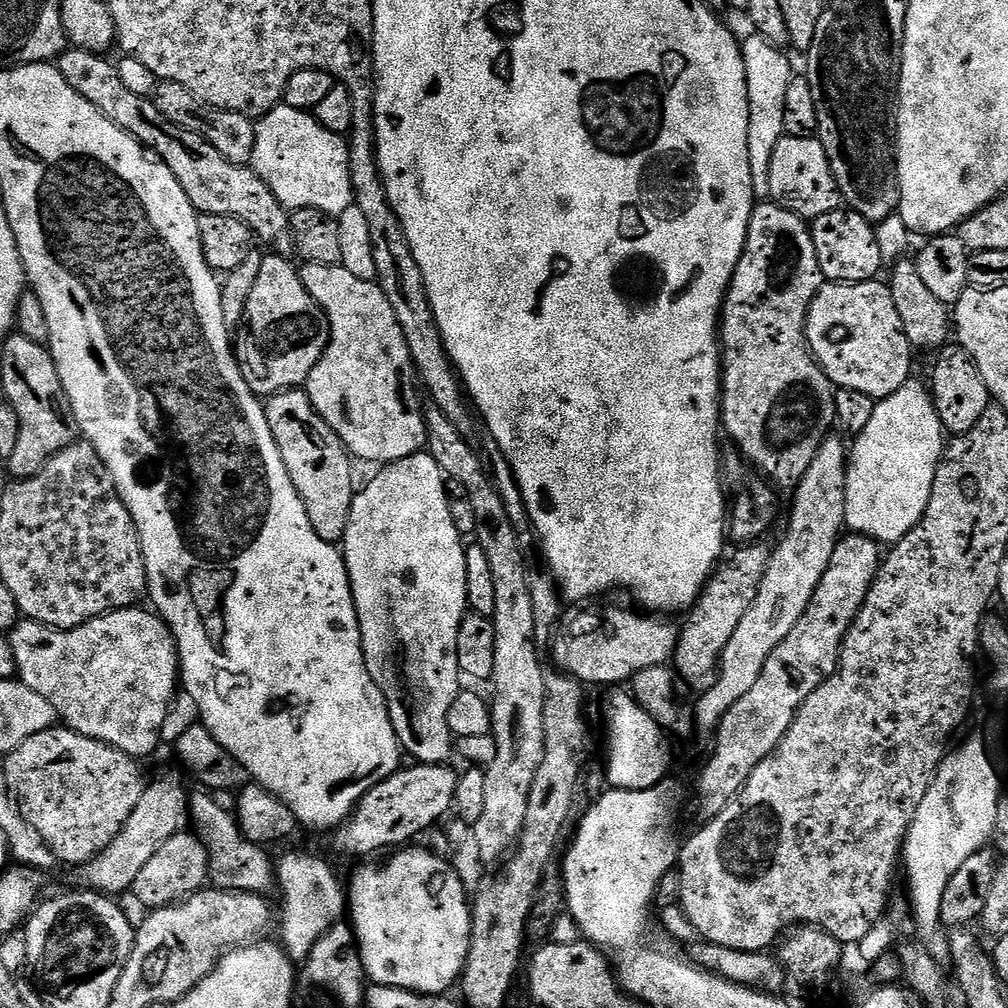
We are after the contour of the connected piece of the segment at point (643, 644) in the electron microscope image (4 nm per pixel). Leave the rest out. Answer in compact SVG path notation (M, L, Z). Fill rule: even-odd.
M576 612L573 616L565 615L563 619L559 621L558 627L555 629L554 635L556 637L552 640L552 660L557 669L563 675L571 676L574 680L579 680L581 685L589 686L588 684L620 684L623 682L631 681L633 676L637 676L639 672L642 670L646 670L647 668L659 668L661 666L667 665L669 663L670 657L672 655L673 650L676 649L676 638L678 635L677 625L674 623L671 624L671 619L664 618L664 620L659 624L659 619L656 618L648 618L652 620L639 620L636 616L627 616L624 612Z

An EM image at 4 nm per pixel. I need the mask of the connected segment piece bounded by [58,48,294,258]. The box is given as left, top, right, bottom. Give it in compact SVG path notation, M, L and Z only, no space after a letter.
M72 48L71 50L65 50L58 57L58 67L62 78L66 78L66 82L82 98L86 98L86 102L90 102L98 111L106 114L106 118L110 118L110 122L114 122L114 126L118 126L126 134L133 136L139 144L144 145L145 149L159 163L166 165L170 170L170 174L180 183L182 190L186 190L186 198L194 205L197 213L206 216L238 218L238 222L246 225L259 243L261 240L264 244L273 244L276 247L273 248L275 255L285 258L293 255L292 235L290 234L290 222L288 221L289 209L281 207L270 188L262 182L262 178L258 173L252 171L251 167L235 164L226 158L222 158L222 154L218 154L218 150L214 150L214 146L210 146L208 141L203 138L196 138L192 145L188 145L176 133L179 131L175 127L170 126L168 121L164 119L164 115L152 105L151 99L130 94L130 90L126 90L126 86L122 83L122 78L118 78L116 64L113 61L108 61L108 58L103 58L97 53L87 52L81 48Z

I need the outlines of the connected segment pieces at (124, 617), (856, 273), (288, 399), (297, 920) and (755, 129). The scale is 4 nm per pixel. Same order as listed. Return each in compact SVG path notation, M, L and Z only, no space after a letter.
M133 606L131 608L120 608L117 612L108 612L104 616L94 618L82 626L71 630L61 630L58 628L47 628L45 624L39 624L27 618L21 619L10 633L10 643L13 650L13 658L16 660L16 670L18 678L34 694L40 694L54 706L57 717L72 731L85 736L86 738L97 740L102 744L109 744L124 752L128 756L143 758L148 756L156 747L161 747L160 727L162 726L167 714L168 707L178 693L178 677L180 675L180 655L176 652L176 640L172 637L172 631L167 624L156 615L155 611L149 610L144 606Z
M837 210L830 214L822 214L811 221L810 231L814 242L814 254L818 258L821 277L825 281L838 284L861 284L867 280L875 280L881 274L882 263L878 244L875 240L876 229L851 210Z
M304 390L280 392L276 396L267 397L264 404L264 417L270 426L270 434L282 458L286 474L290 476L290 482L298 498L302 498L302 506L306 508L306 518L310 518L314 534L318 534L322 542L339 545L346 534L352 509L353 461L339 443L333 442L323 431L315 432L300 417L311 412L312 404L309 403L307 391Z
M290 852L277 861L275 867L278 892L282 894L281 947L289 960L302 964L314 945L343 919L347 895L332 867L324 861L302 852Z
M748 34L742 40L745 86L748 88L748 162L752 171L752 182L756 186L767 185L770 158L774 146L785 136L784 103L789 82L794 79L794 72L788 65L781 49L761 36Z

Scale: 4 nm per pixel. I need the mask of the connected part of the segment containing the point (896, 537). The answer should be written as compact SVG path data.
M915 382L903 384L901 388L894 390L894 394L890 394L885 400L875 401L875 406L876 409L874 410L874 414L870 414L870 422L866 425L866 430L862 430L862 434L855 436L850 444L848 477L846 478L846 486L844 487L844 522L853 533L869 536L869 538L879 542L881 545L891 546L897 544L906 534L910 534L910 530L914 530L914 526L922 518L922 514L926 510L930 494L932 493L934 474L938 470L938 466L944 455L946 433L940 426L940 419L936 413L936 408L932 405L929 389L925 385L923 388L922 385L915 384Z

